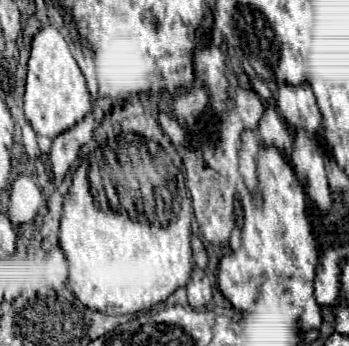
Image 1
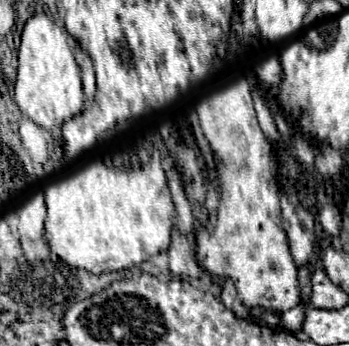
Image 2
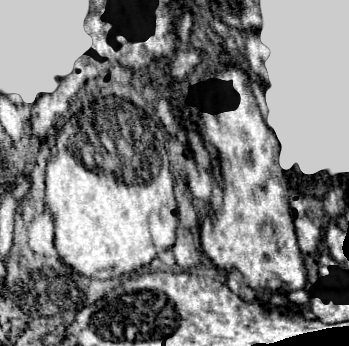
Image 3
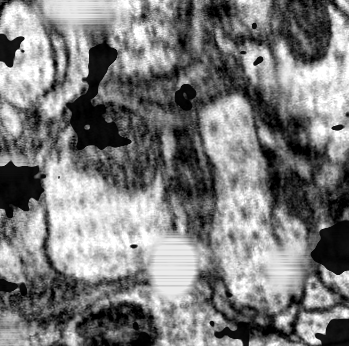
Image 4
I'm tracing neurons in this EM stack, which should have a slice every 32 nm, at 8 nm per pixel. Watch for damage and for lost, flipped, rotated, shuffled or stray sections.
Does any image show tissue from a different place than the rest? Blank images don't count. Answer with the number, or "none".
none

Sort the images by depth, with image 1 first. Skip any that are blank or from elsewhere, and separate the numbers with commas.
1, 3, 2, 4

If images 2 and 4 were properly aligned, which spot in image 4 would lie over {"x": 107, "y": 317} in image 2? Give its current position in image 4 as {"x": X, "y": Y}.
{"x": 102, "y": 325}

